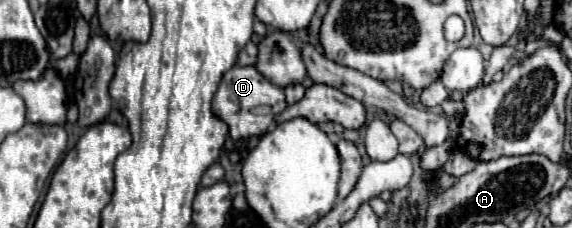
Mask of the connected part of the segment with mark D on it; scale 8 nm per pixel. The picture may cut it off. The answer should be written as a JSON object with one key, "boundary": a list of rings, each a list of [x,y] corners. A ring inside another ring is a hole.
{"boundary":[[[231,67],[219,85],[219,91],[213,97],[213,113],[217,113],[227,125],[229,135],[233,139],[243,137],[257,137],[267,131],[267,127],[275,121],[275,117],[287,107],[285,93],[281,87],[269,83],[255,67]],[[255,107],[269,107],[269,109],[255,109]]]}

